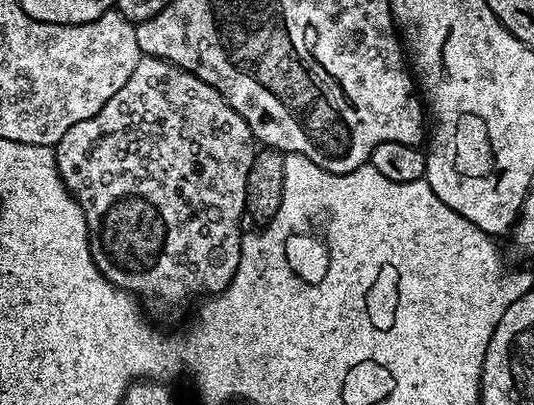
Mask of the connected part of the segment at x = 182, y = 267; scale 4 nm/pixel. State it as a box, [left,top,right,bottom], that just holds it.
[54,56,258,305]

